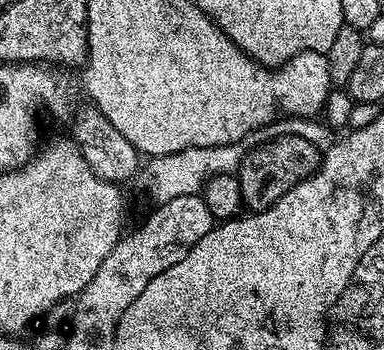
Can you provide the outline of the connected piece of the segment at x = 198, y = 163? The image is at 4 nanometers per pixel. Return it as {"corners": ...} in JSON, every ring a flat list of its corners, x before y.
{"corners":[[287,117,277,118,271,124,265,124,249,132,243,141,236,141,233,144,223,144,219,147,197,147,185,148,183,151,173,152,171,155,148,158,147,164,143,167,143,175,147,177,147,187,150,193,159,203,170,201,179,195,198,194,205,182,215,176,215,174,234,174,240,168,241,161,250,148,260,145,264,141,279,138,283,135,295,134,300,138,307,139,317,148,322,148,328,144,328,126,317,119]]}

